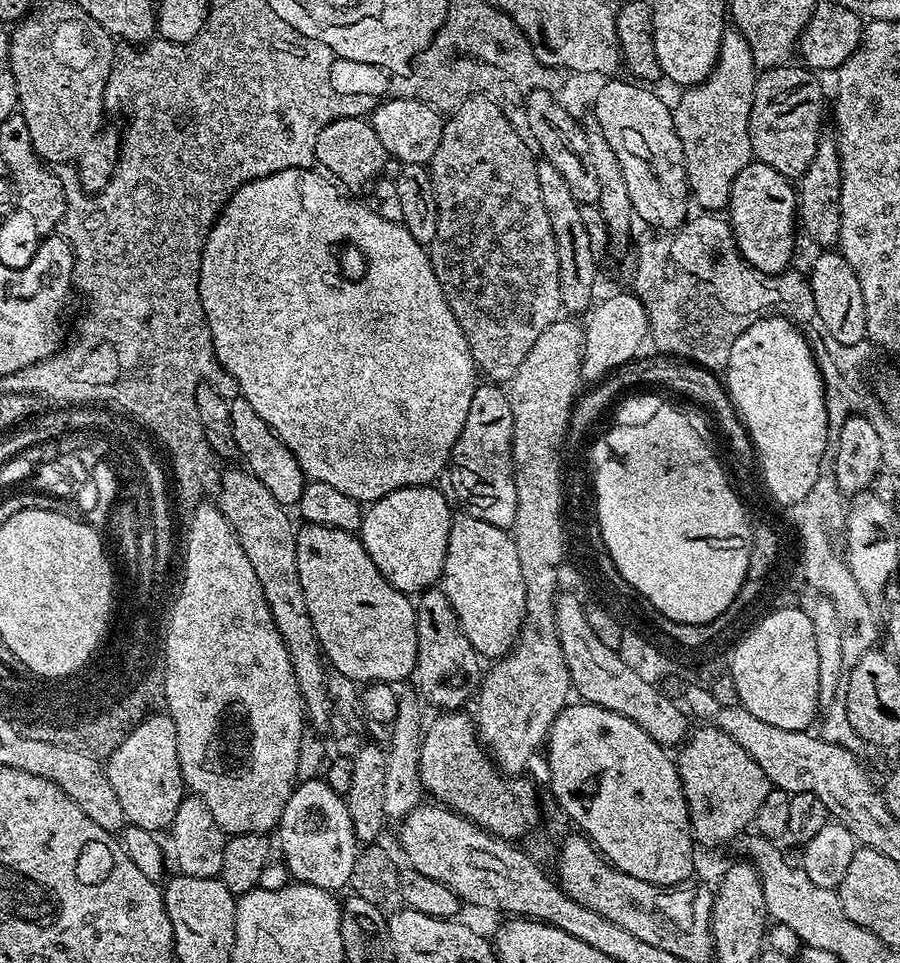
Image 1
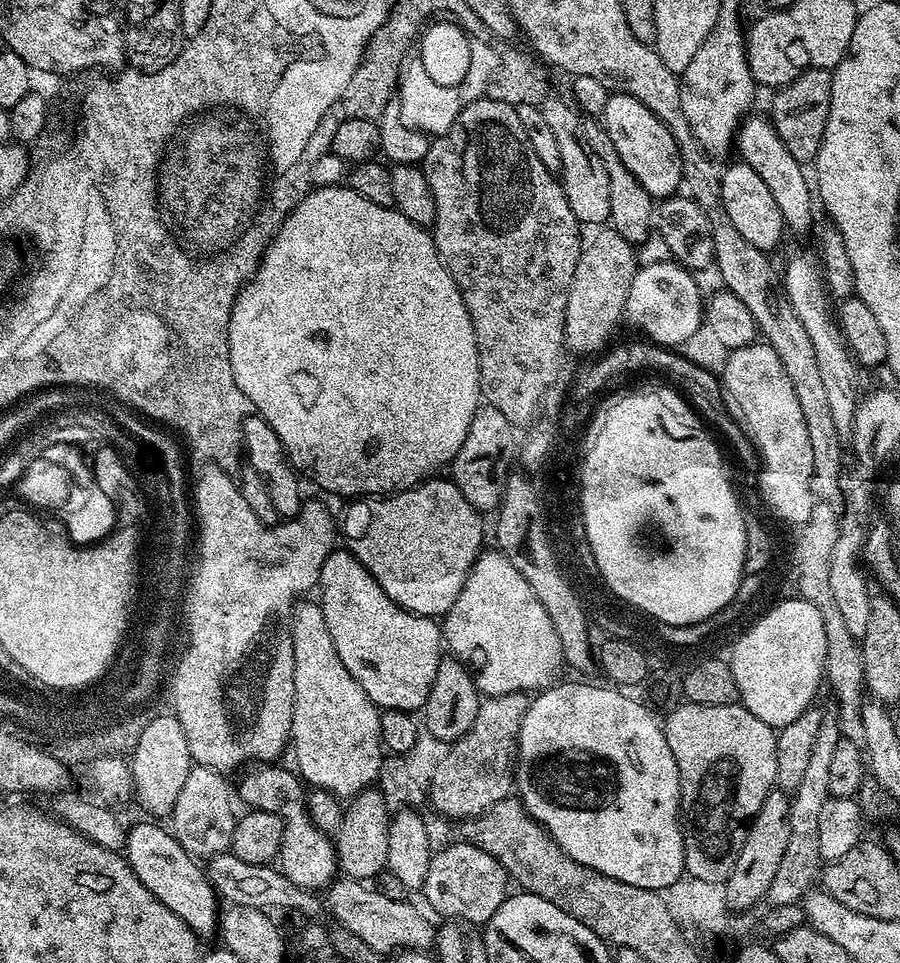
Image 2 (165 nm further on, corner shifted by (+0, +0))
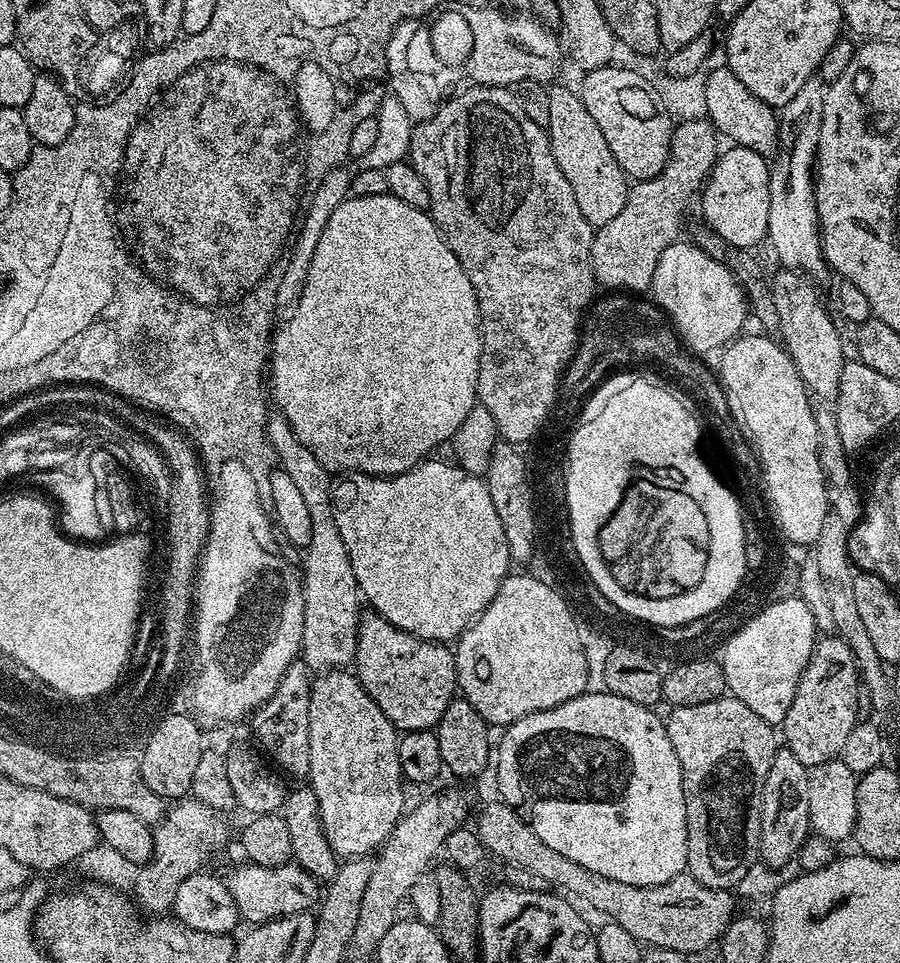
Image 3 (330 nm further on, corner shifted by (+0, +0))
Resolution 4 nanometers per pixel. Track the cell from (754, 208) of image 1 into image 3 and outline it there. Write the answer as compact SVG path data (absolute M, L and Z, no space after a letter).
M728 146L716 157L716 165L712 167L707 180L702 185L702 195L699 197L700 208L704 211L707 231L713 232L725 240L732 248L753 248L759 245L768 235L770 222L770 171L769 161L765 155L749 148Z

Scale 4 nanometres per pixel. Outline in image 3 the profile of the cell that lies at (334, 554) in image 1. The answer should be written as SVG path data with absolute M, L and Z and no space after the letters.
M371 610L360 617L354 675L401 733L435 729L458 692L456 657L447 643L418 638Z

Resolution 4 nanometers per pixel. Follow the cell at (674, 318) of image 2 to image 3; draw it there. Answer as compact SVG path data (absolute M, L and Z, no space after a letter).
M677 242L662 250L650 296L674 325L681 341L696 354L712 352L715 348L720 350L731 344L745 331L744 319L747 321L750 316L749 302L736 276L696 242Z

